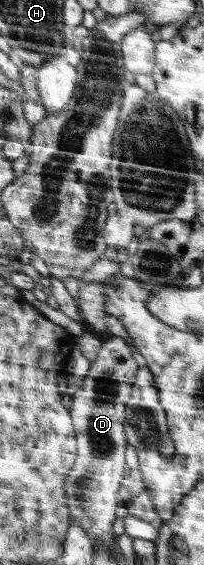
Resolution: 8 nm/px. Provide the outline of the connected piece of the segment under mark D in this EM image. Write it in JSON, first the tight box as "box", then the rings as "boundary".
{"box":[65,336,139,547],"boundary":[[[114,336],[102,343],[81,387],[71,389],[75,392],[71,398],[71,414],[75,414],[77,460],[65,482],[70,518],[83,527],[90,540],[110,542],[112,547],[117,545],[111,534],[111,524],[115,520],[117,490],[121,488],[128,443],[125,431],[126,406],[139,368],[125,339]]]}

